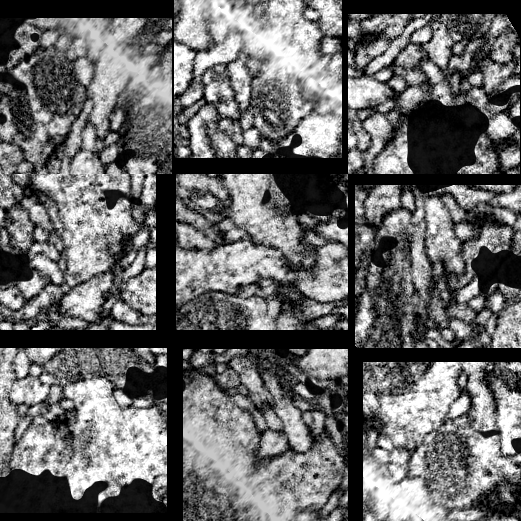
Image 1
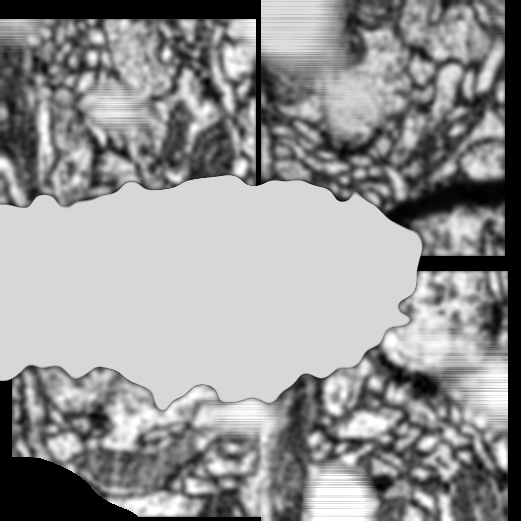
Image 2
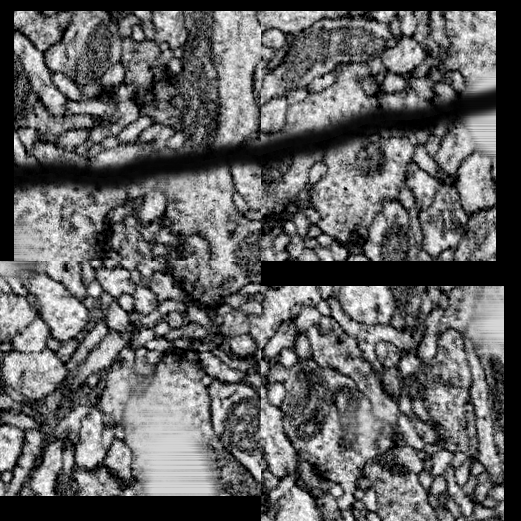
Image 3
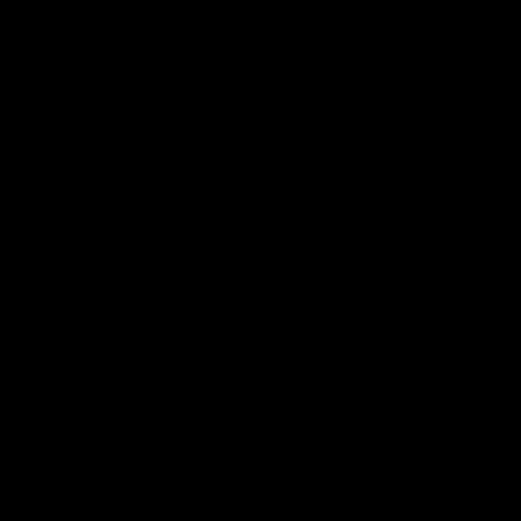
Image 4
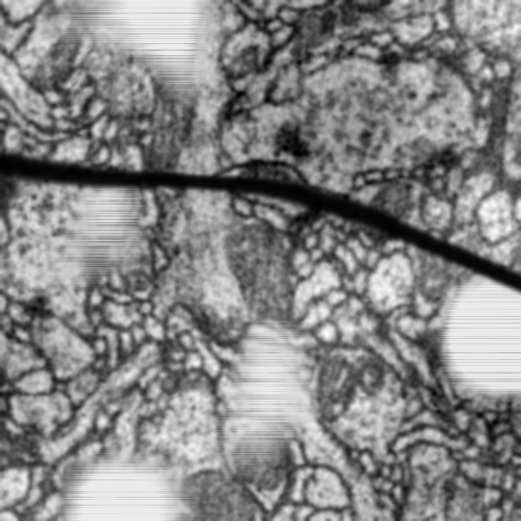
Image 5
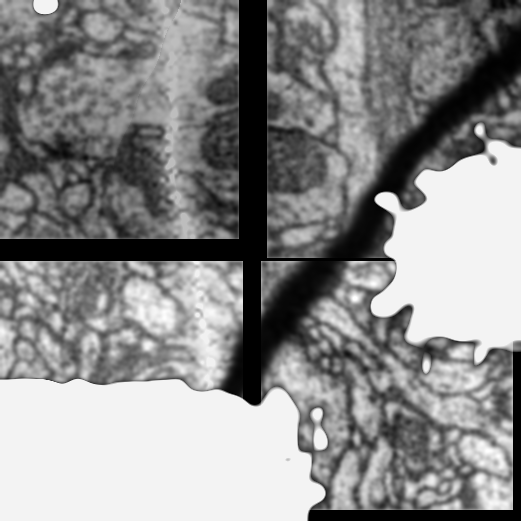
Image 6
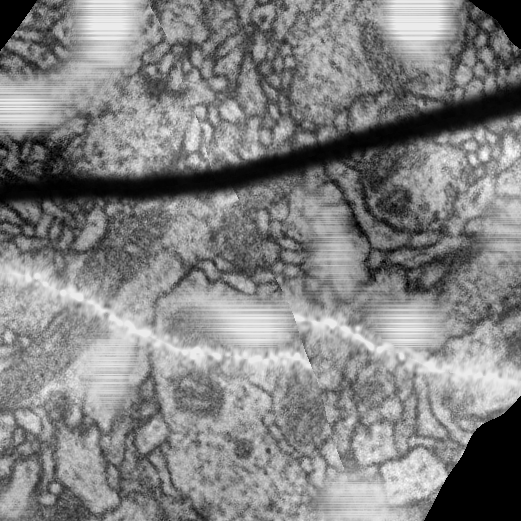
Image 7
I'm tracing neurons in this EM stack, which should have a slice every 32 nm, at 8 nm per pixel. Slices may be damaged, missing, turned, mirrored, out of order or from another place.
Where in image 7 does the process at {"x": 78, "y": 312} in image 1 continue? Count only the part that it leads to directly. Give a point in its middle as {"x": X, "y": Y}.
{"x": 181, "y": 18}

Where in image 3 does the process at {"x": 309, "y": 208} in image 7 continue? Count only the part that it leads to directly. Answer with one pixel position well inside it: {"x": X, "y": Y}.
{"x": 285, "y": 336}

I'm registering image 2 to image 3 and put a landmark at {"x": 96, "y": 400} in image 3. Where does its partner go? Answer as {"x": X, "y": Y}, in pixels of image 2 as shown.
{"x": 434, "y": 125}

